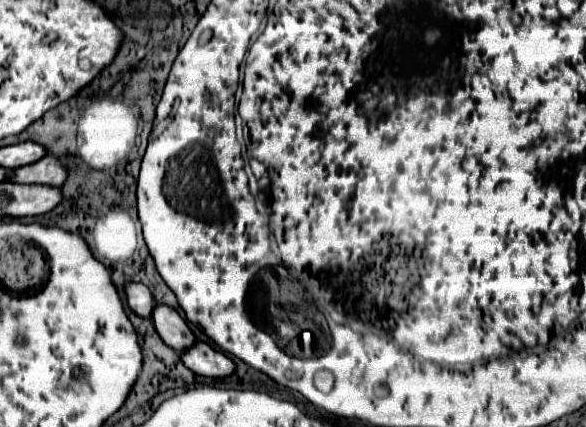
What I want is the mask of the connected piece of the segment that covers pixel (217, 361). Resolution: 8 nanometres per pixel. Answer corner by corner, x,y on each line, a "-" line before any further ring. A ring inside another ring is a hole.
197,343
193,349
181,355
183,363
197,375
227,377
235,371
235,363
221,351
211,349
207,343

